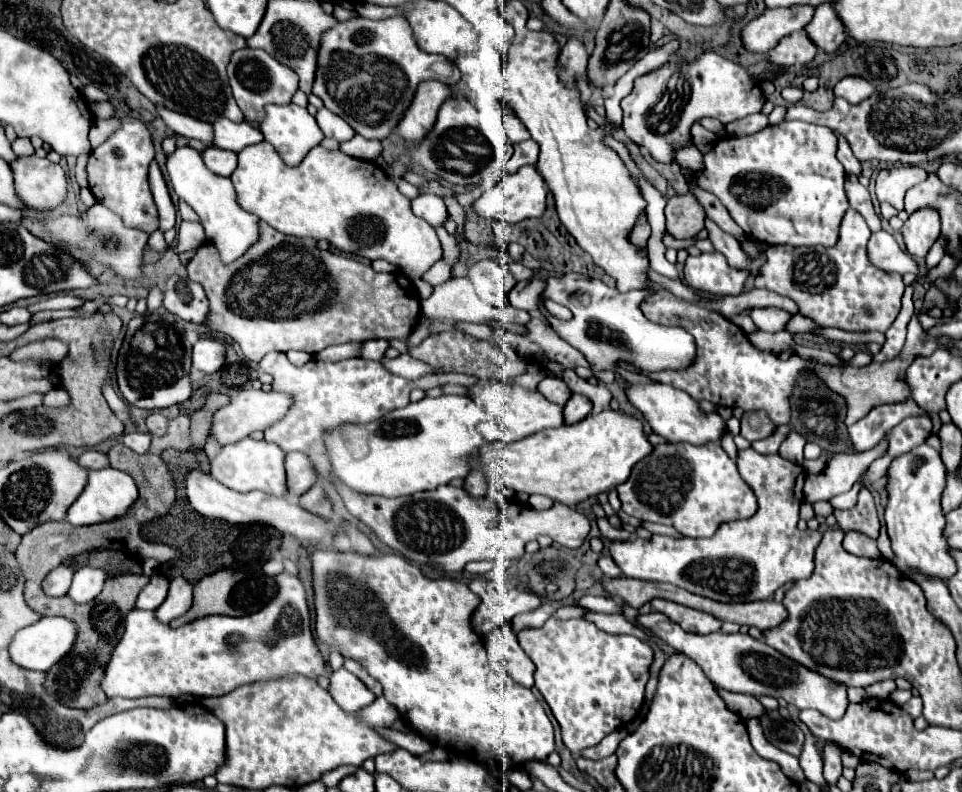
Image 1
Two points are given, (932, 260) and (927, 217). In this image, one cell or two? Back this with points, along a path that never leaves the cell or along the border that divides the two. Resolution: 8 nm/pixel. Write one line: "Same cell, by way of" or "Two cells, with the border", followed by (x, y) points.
Two cells, with the border (923, 262), (925, 261), (926, 256), (929, 250), (931, 249), (932, 245), (935, 243), (935, 241), (941, 234)

